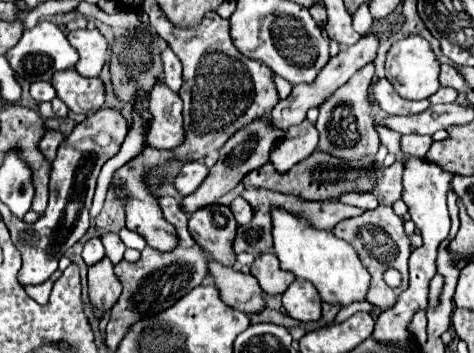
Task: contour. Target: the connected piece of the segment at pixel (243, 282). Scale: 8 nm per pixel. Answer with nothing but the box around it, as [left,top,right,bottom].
[208,260,264,314]

